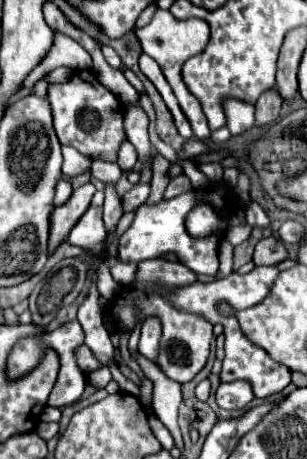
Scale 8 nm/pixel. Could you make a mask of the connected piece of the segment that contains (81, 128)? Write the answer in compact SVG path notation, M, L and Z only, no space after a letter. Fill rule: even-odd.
M84 69L76 71L66 83L50 83L48 99L52 107L53 126L62 145L70 145L90 159L116 161L118 147L126 139L122 105L118 97L96 79L94 73Z

